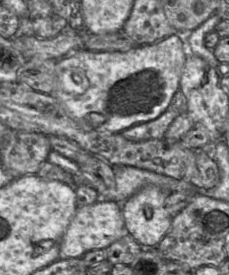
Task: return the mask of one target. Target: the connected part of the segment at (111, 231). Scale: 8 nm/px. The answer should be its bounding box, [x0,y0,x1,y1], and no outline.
[59,198,126,259]

